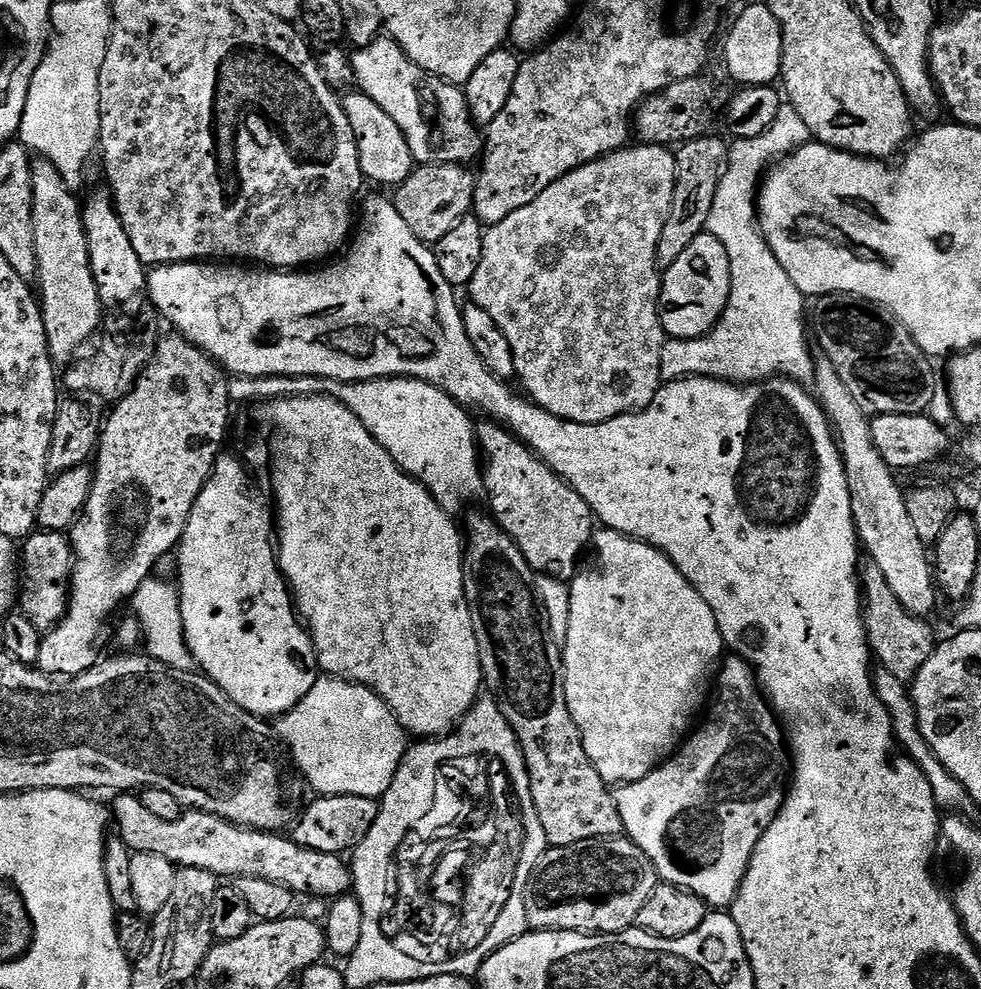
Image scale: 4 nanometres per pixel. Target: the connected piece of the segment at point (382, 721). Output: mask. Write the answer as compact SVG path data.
M335 678L317 679L316 685L310 690L310 694L306 694L306 698L302 698L302 702L298 702L298 706L294 706L288 712L285 712L283 716L279 717L279 719L275 721L275 724L277 732L275 732L275 735L278 737L278 740L278 735L280 735L281 742L288 747L288 752L292 755L293 762L300 767L301 774L308 779L308 784L316 791L315 795L317 797L357 796L358 798L370 798L371 800L379 801L386 794L386 790L390 782L393 781L394 774L406 751L406 743L404 744L404 740L406 741L406 733L396 720L396 716L390 710L390 706L386 706L386 702L383 698L378 694L374 694L366 686L351 684L345 680Z

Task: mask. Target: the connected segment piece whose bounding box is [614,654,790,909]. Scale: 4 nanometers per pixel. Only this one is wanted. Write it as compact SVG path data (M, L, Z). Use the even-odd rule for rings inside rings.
M728 654L723 657L714 676L714 691L711 693L707 708L708 717L704 721L701 719L691 729L690 735L681 743L673 755L669 756L663 764L659 764L650 774L646 774L646 778L642 778L638 782L619 785L615 789L614 799L618 814L622 818L623 835L635 842L638 850L642 850L642 854L646 854L646 858L650 858L657 877L663 883L697 896L713 909L714 907L727 909L738 894L742 878L750 866L750 858L754 854L762 834L766 834L770 822L774 822L774 818L780 813L780 808L784 805L784 798L790 787L790 752L786 747L786 736L782 731L782 725L776 719L776 714L772 711L760 685L756 683L756 674L752 665L746 663L740 656Z

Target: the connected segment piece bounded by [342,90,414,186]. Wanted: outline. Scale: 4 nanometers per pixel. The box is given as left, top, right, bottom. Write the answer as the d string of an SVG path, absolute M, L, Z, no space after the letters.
M349 91L343 97L342 103L346 118L350 118L350 130L354 130L360 169L364 172L365 181L372 183L373 180L376 184L399 186L412 173L414 167L406 134L398 130L394 118L390 118L390 114L386 114L386 110L382 110L382 106L378 106L378 102L374 102L374 98L370 98L365 92Z

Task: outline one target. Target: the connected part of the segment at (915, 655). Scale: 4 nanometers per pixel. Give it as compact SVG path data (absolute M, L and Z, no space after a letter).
M868 566L862 572L862 599L864 601L864 625L868 635L868 647L871 648L875 663L881 669L889 671L895 677L911 682L932 659L936 648L936 636L928 625L927 619L907 612L894 598L894 590L882 578L882 570Z

